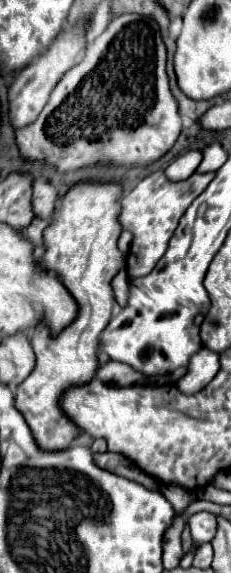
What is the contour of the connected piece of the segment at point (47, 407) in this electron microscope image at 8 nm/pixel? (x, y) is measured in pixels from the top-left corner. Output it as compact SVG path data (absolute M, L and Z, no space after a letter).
M76 184L60 200L60 214L44 230L46 254L42 266L62 276L64 286L76 298L80 312L62 336L50 338L44 326L34 328L32 348L36 352L36 366L32 374L18 386L16 408L28 422L36 444L46 450L68 448L76 436L76 426L64 416L58 406L60 396L74 384L86 384L96 376L98 370L98 338L106 328L112 312L112 288L110 280L118 274L124 264L124 254L116 248L116 240L122 232L118 222L118 196L120 184Z

